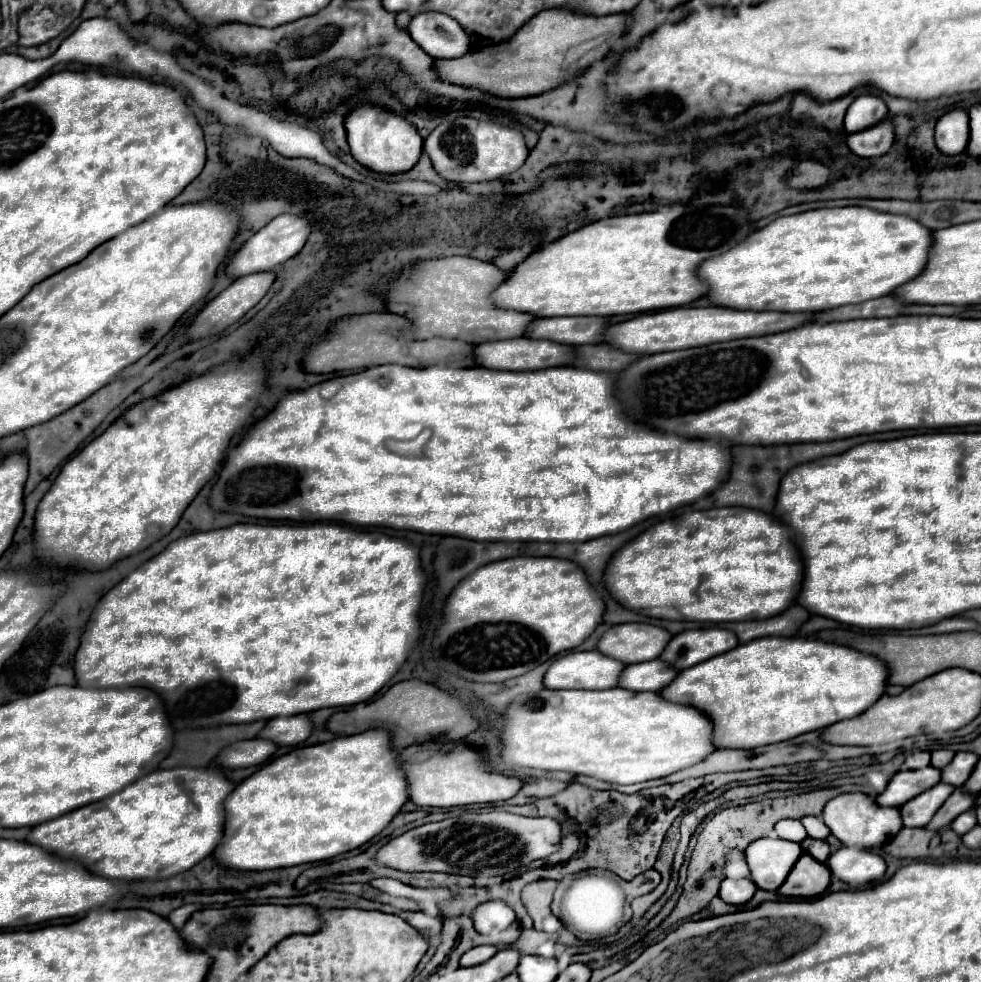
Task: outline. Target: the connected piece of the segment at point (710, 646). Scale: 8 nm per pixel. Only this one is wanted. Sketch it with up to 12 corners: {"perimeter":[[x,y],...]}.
{"perimeter":[[723,628],[685,630],[661,654],[677,670],[733,650]]}

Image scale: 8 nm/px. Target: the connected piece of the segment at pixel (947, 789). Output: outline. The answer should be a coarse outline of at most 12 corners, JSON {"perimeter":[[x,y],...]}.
{"perimeter":[[939,782],[899,808],[909,828],[927,826],[953,794]]}

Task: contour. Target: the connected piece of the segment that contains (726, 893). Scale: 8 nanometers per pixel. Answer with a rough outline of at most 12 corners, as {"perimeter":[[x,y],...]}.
{"perimeter":[[749,878],[721,882],[719,896],[729,904],[745,904],[757,886]]}

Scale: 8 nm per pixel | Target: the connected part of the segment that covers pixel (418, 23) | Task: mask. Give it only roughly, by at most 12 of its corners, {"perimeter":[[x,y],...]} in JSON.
{"perimeter":[[423,12],[409,36],[433,58],[471,52],[469,34],[451,16]]}

